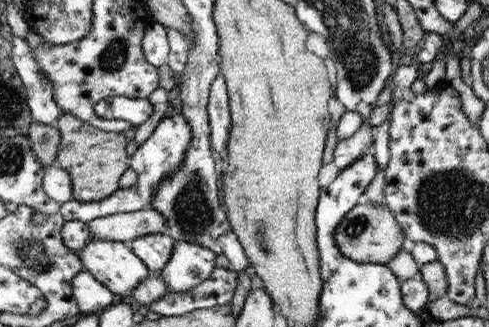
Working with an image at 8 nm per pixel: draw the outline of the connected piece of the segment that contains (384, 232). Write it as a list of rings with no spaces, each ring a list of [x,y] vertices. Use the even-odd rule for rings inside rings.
[[[370,202],[356,205],[335,228],[334,238],[339,251],[347,259],[353,259],[357,263],[388,264],[397,257],[399,251],[409,248],[410,245],[402,234],[402,228],[395,219],[394,212],[385,205]]]

